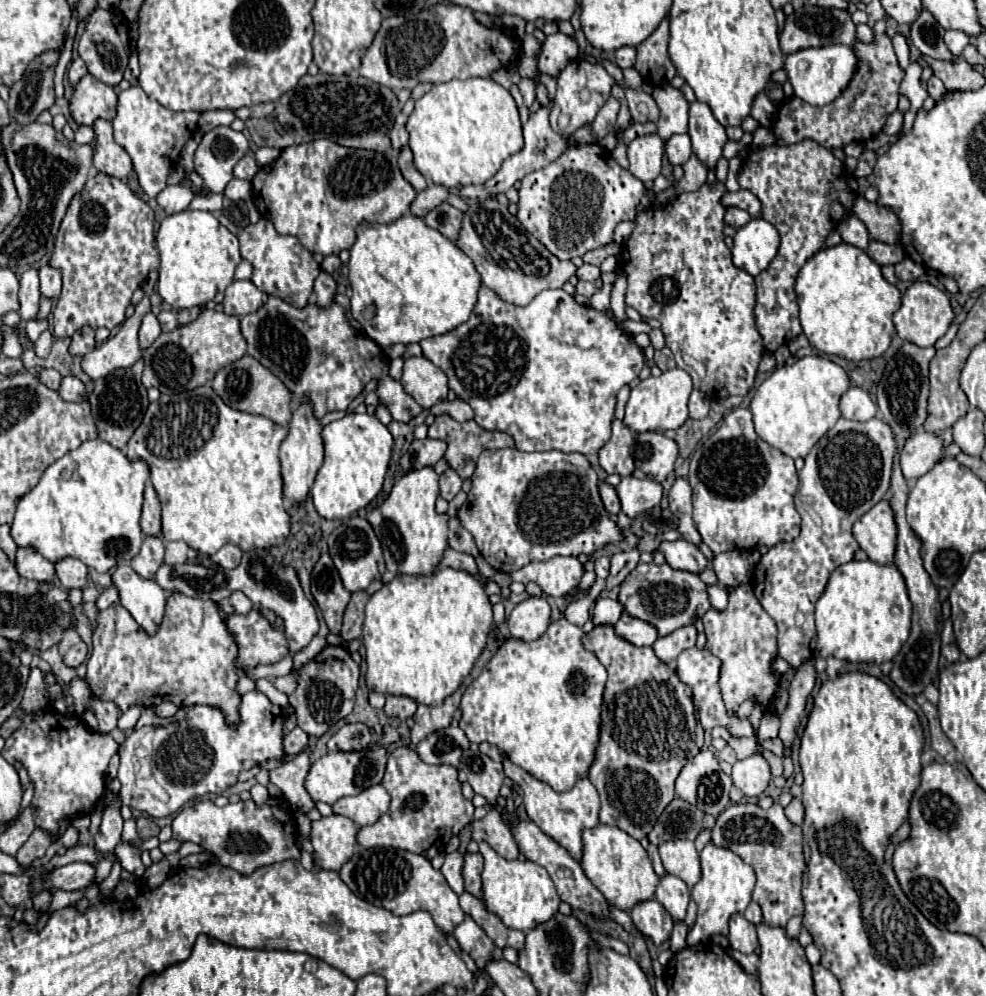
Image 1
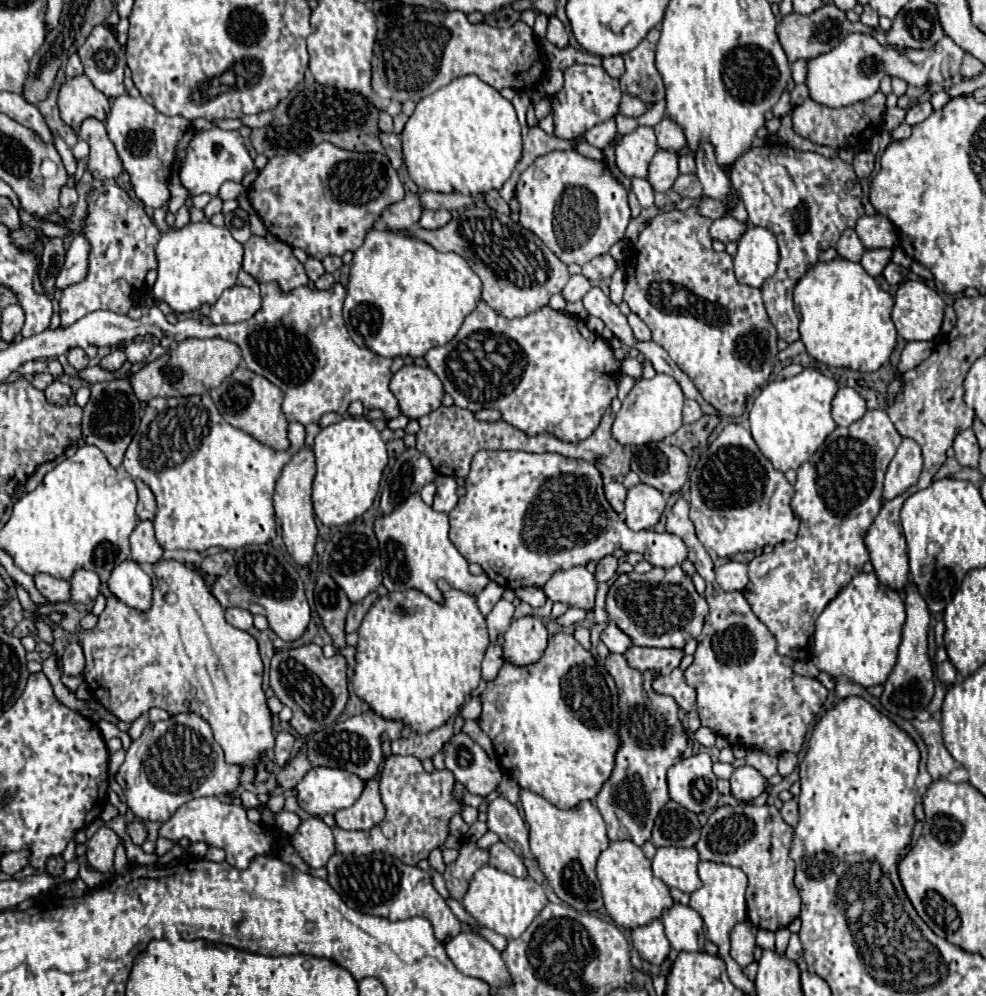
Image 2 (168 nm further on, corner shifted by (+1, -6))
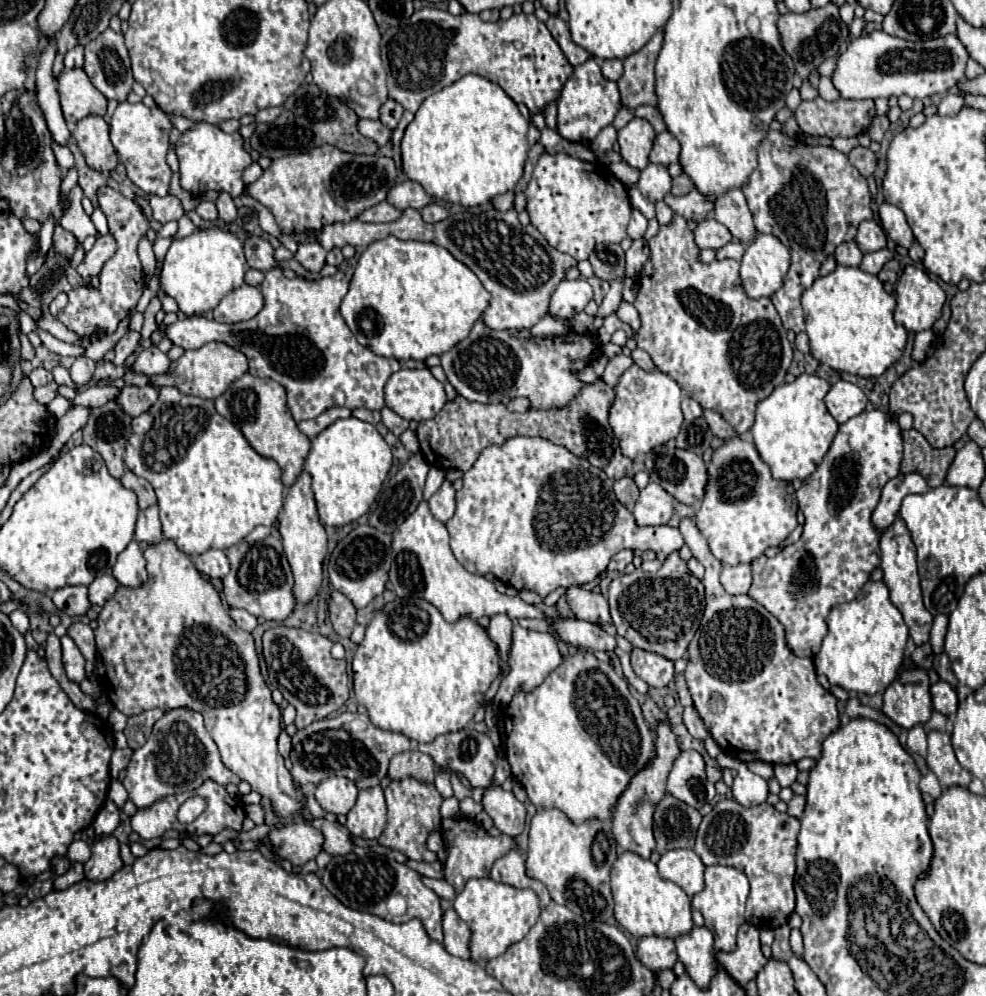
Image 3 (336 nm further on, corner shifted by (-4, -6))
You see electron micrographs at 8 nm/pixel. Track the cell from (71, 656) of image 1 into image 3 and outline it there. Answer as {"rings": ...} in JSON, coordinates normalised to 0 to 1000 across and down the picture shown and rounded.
{"rings":[[[64,639],[62,647],[64,647],[64,667],[66,667],[68,681],[80,687],[86,681],[86,661],[70,639]]]}

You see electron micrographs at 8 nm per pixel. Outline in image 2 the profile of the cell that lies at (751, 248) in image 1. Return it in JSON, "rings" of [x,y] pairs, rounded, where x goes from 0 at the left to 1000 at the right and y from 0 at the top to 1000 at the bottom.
{"rings":[[[761,227],[748,243],[744,257],[744,275],[751,285],[771,289],[787,273],[791,255],[787,237],[769,227]]]}

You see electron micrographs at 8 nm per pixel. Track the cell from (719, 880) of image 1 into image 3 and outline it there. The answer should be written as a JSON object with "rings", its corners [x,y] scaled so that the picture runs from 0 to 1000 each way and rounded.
{"rings":[[[717,869],[715,871],[715,892],[703,900],[701,910],[713,918],[715,930],[723,936],[727,954],[739,956],[745,952],[747,934],[756,926],[754,916],[756,916],[758,900],[760,900],[760,884],[752,873],[743,869]]]}

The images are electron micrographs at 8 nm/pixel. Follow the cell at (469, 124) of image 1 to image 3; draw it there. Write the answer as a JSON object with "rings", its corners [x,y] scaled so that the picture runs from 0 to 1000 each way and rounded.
{"rings":[[[472,74],[457,86],[435,96],[421,112],[419,122],[413,127],[407,141],[409,173],[415,181],[425,183],[429,191],[445,201],[468,207],[486,207],[496,203],[504,195],[518,191],[530,177],[530,165],[534,161],[534,129],[537,122],[528,116],[524,104],[512,94],[512,90],[484,74]]]}

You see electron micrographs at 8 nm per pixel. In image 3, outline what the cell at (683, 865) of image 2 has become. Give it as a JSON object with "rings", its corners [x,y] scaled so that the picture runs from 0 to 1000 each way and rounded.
{"rings":[[[676,853],[670,863],[666,865],[668,880],[672,884],[685,886],[689,892],[695,894],[697,900],[705,900],[715,892],[713,876],[715,867],[703,853]]]}

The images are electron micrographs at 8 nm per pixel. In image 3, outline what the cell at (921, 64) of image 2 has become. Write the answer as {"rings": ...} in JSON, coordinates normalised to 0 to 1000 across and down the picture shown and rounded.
{"rings":[[[896,30],[865,38],[855,54],[849,56],[849,66],[843,76],[845,86],[857,100],[877,98],[902,98],[920,94],[924,98],[940,98],[946,94],[958,94],[971,82],[979,80],[979,64],[983,54],[969,34],[958,38],[922,42],[898,34]]]}

